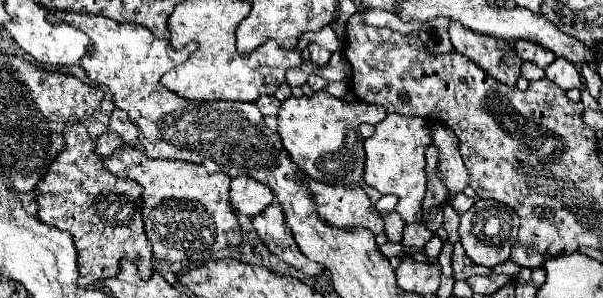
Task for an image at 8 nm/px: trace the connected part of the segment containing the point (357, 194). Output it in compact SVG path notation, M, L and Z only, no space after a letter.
M305 178L311 194L317 202L317 212L325 222L337 228L353 228L365 226L373 234L383 232L383 220L377 216L375 206L361 186L343 188L343 186L327 186L315 180Z

